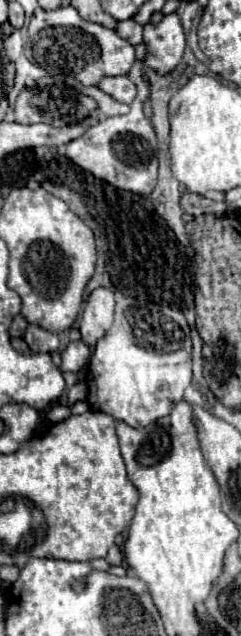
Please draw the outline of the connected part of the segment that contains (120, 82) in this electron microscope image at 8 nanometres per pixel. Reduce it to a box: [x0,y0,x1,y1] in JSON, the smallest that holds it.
[97,75,137,103]

